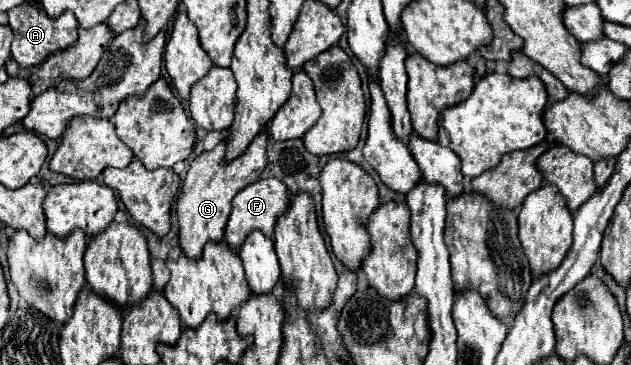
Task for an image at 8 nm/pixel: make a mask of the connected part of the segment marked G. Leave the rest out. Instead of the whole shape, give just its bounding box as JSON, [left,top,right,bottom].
[177,128,267,258]

